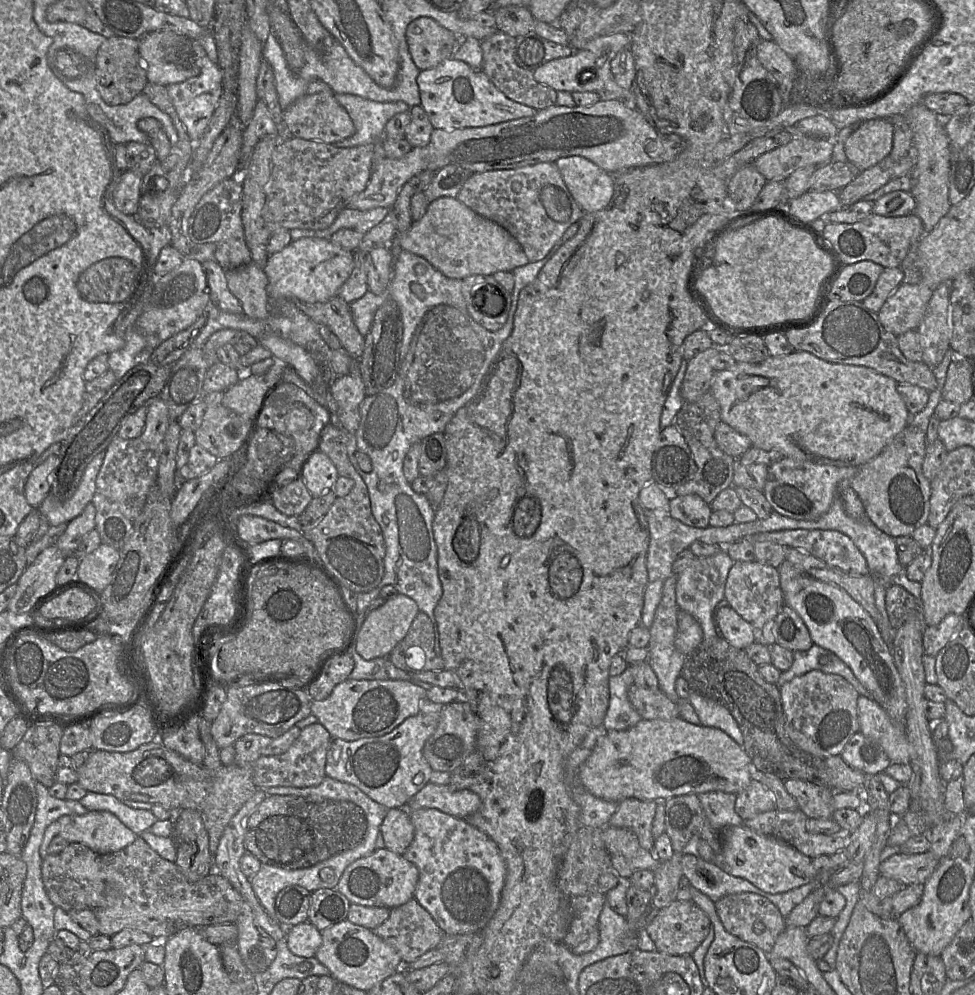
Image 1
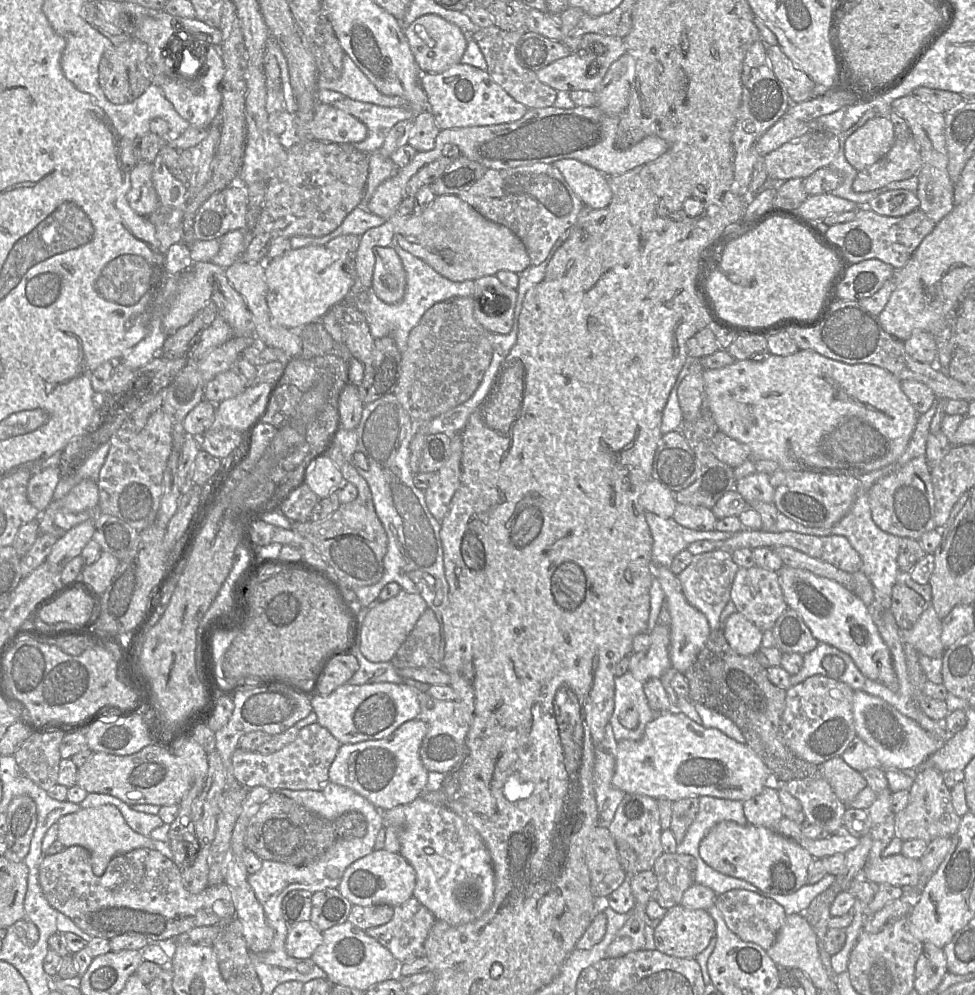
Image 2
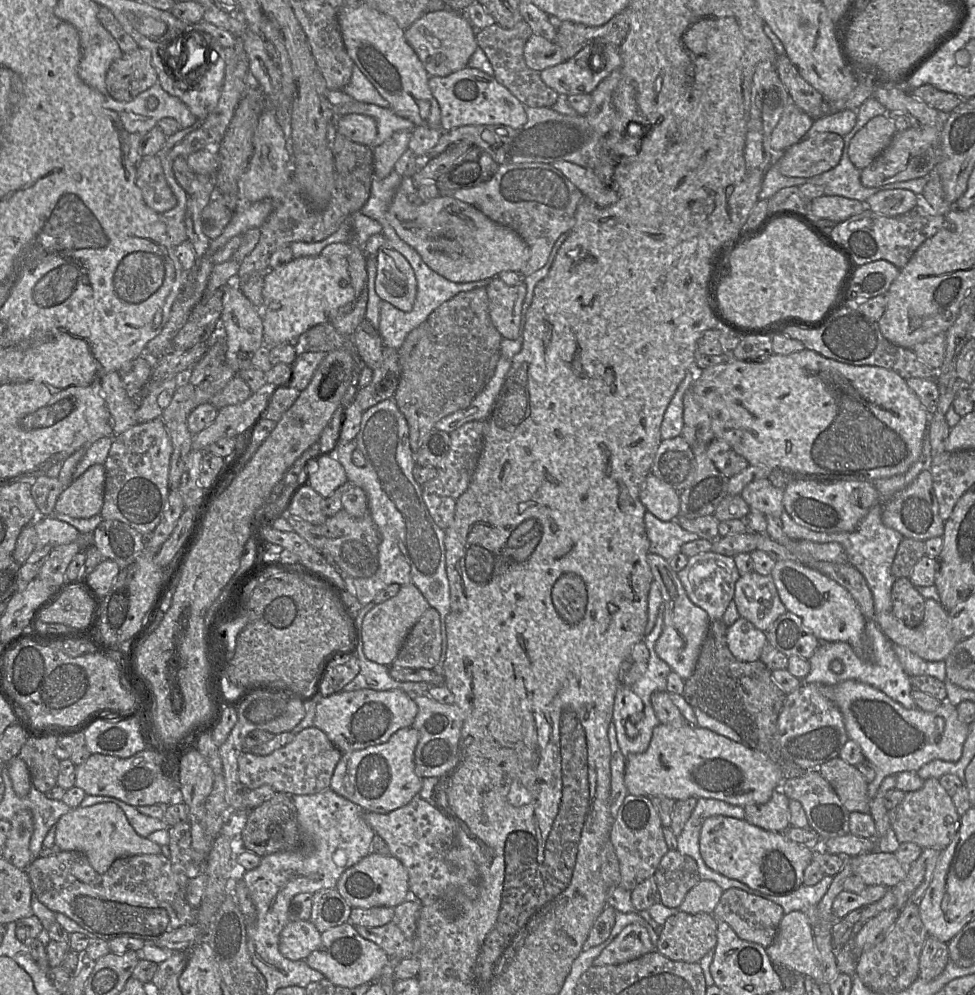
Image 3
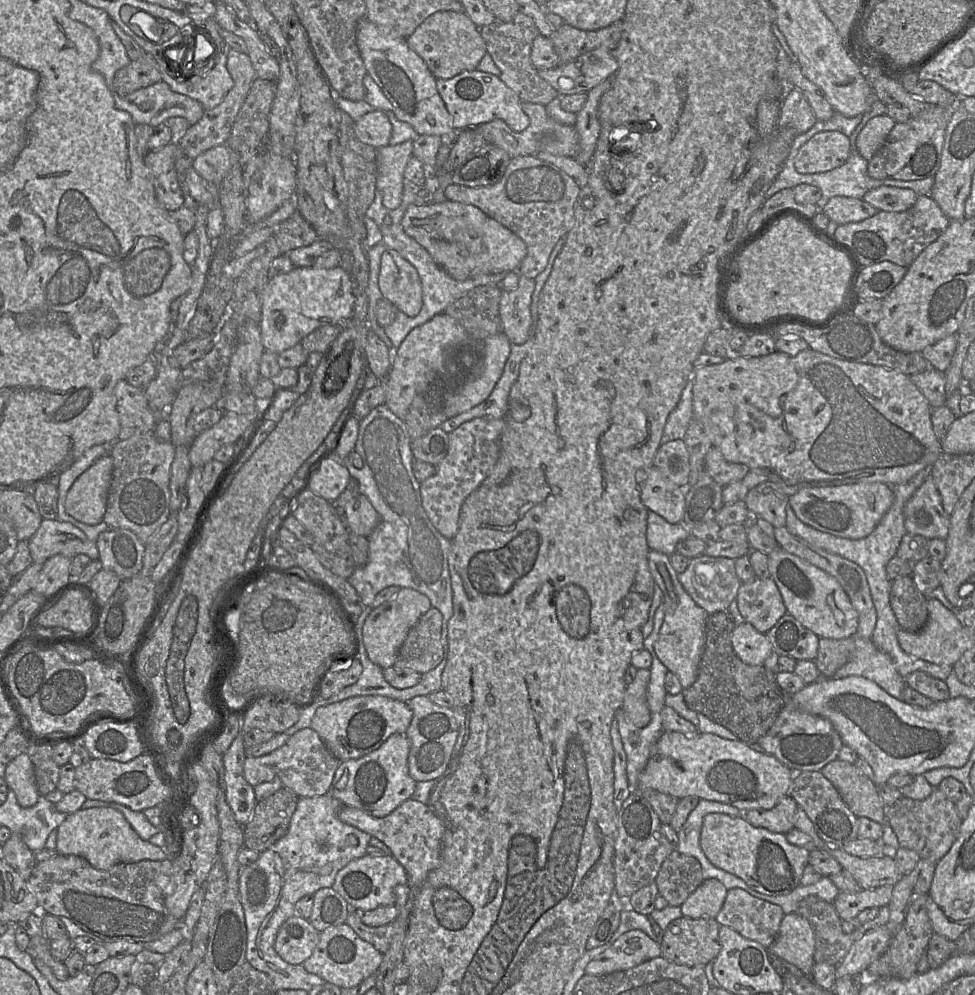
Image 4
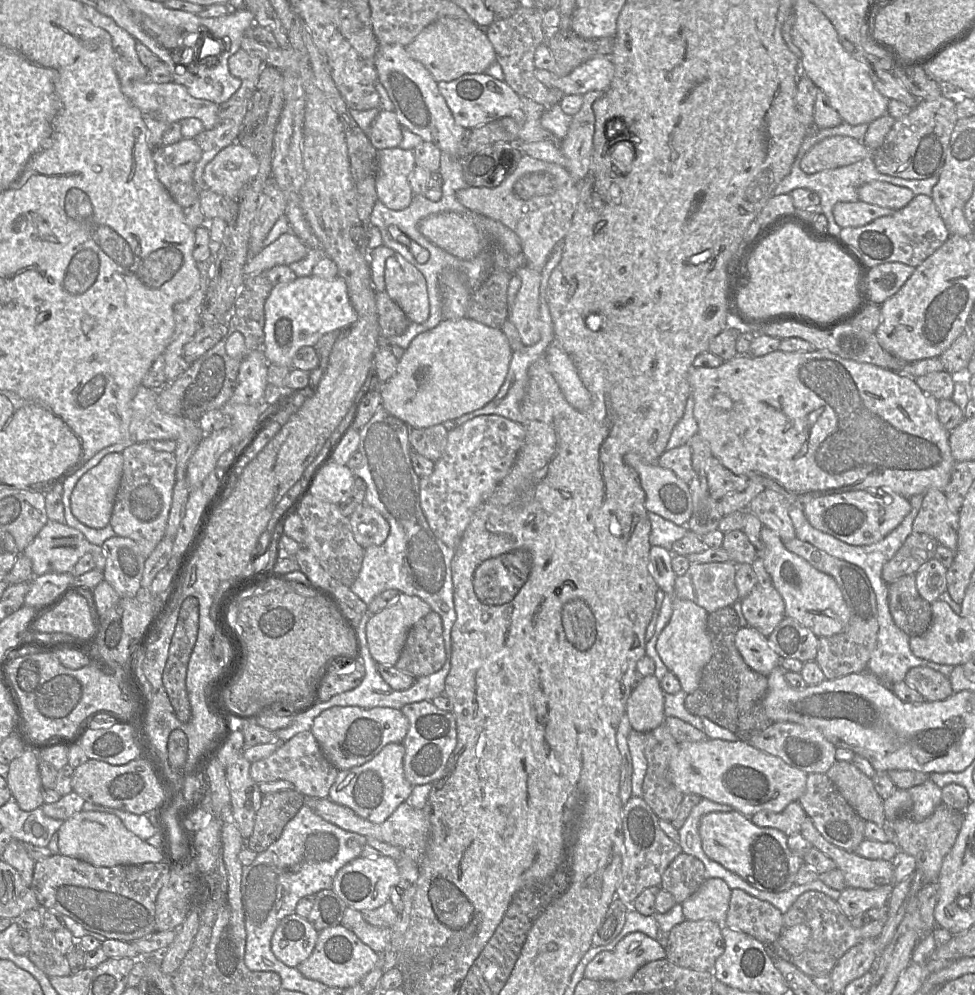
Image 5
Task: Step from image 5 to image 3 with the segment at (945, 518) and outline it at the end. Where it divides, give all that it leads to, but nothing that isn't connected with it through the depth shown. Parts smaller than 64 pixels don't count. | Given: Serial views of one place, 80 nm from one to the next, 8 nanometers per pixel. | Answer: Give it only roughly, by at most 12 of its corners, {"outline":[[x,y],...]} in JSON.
{"outline":[[931,472],[885,503],[885,526],[905,538],[943,537]]}

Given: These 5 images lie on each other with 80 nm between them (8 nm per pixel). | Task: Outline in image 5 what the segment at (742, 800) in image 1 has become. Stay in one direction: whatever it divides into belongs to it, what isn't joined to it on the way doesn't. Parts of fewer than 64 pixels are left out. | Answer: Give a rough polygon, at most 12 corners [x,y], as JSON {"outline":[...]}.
{"outline":[[799,801],[781,812],[759,811],[759,827],[789,836],[800,832],[807,814]]}

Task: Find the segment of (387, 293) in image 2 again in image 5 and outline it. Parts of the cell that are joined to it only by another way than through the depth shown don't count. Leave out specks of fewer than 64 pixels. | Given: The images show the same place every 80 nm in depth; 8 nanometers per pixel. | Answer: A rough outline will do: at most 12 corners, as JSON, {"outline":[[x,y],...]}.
{"outline":[[387,258],[385,291],[410,322],[429,317],[423,274]]}

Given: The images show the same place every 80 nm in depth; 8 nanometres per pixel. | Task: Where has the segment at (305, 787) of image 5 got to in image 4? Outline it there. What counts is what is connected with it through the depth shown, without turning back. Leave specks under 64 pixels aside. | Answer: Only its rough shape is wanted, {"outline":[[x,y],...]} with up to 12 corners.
{"outline":[[310,727],[246,757],[253,787],[280,779],[297,796],[330,793],[340,762]]}

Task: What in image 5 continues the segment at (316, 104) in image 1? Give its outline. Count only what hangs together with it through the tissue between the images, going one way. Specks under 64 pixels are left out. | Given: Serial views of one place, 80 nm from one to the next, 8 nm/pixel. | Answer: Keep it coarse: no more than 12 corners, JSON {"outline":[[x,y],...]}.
{"outline":[[380,110],[368,138],[377,150],[400,147],[396,113]]}

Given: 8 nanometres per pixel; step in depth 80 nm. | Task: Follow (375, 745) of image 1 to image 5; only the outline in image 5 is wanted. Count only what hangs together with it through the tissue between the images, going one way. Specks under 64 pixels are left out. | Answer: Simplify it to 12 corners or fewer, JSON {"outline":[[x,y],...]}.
{"outline":[[403,743],[339,770],[329,799],[373,823],[412,793]]}

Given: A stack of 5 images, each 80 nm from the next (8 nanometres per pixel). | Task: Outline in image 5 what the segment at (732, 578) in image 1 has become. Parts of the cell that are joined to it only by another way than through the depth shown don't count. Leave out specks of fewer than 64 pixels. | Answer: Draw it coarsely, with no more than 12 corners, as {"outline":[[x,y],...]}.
{"outline":[[773,585],[740,600],[748,626],[768,637],[786,616]]}

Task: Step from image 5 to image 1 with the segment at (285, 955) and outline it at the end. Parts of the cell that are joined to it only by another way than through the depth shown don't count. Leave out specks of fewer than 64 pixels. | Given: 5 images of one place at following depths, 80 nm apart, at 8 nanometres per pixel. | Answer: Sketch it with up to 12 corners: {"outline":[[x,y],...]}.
{"outline":[[309,921],[285,928],[294,955],[316,956],[321,931]]}

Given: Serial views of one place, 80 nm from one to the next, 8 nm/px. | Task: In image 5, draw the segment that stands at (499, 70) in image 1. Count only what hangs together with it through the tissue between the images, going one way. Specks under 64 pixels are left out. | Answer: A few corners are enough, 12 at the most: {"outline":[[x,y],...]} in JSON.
{"outline":[[537,7],[496,18],[485,33],[504,81],[545,107],[564,94],[535,77],[548,31]]}

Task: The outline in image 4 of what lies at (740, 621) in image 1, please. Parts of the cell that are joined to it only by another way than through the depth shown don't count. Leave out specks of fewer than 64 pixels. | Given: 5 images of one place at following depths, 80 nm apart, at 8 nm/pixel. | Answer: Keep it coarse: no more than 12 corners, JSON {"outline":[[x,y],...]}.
{"outline":[[746,621],[731,642],[749,665],[763,665],[773,651],[766,634]]}

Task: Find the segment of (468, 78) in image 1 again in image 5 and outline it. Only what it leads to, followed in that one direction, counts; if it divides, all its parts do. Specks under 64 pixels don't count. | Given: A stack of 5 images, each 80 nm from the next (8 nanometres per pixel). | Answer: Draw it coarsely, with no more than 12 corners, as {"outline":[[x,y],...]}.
{"outline":[[483,72],[437,85],[459,126],[525,123],[520,96]]}

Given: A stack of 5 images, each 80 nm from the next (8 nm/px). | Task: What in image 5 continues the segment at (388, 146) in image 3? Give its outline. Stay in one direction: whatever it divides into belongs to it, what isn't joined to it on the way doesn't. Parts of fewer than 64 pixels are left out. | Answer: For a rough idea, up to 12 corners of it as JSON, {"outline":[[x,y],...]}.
{"outline":[[378,150],[378,200],[403,210],[414,193],[414,151]]}

